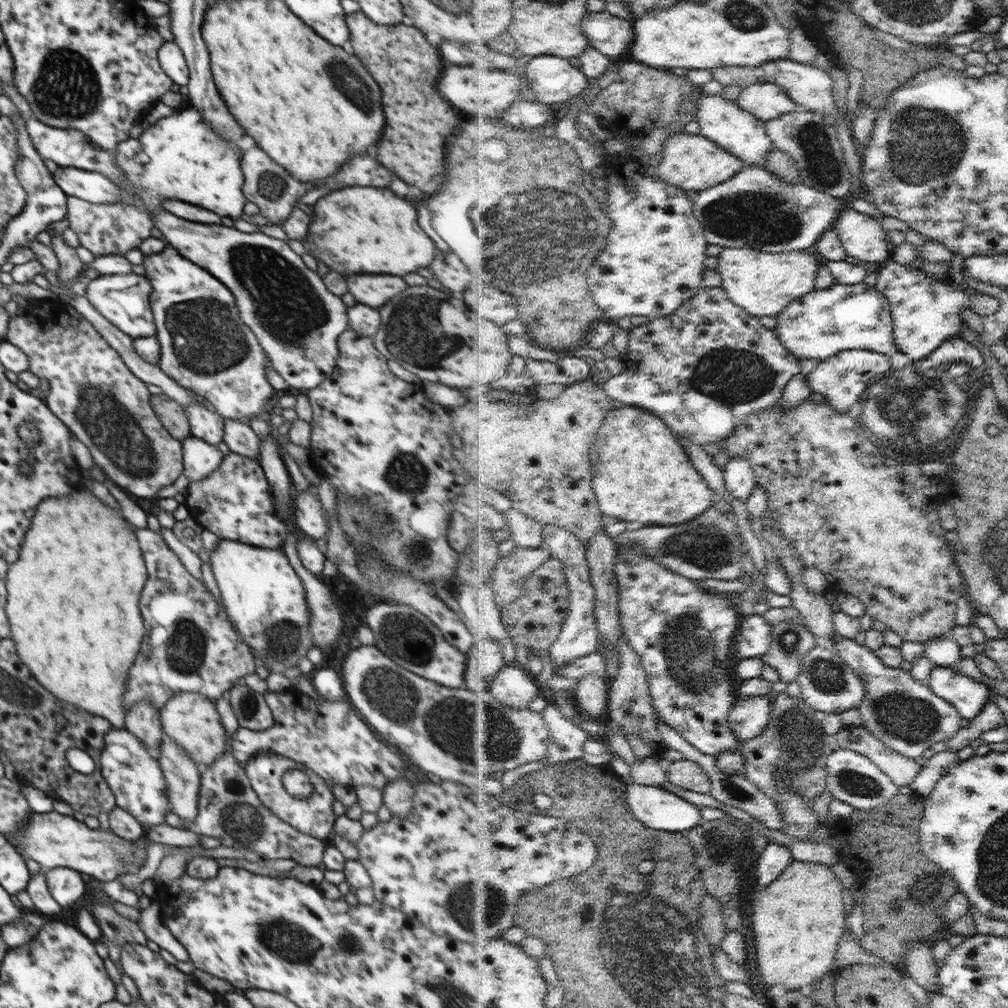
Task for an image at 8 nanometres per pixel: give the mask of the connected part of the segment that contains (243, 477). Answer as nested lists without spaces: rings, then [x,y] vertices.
[[[234,452],[224,456],[210,476],[189,484],[184,505],[198,524],[214,532],[220,540],[280,550],[288,535],[286,524],[276,512],[270,484],[261,464]]]

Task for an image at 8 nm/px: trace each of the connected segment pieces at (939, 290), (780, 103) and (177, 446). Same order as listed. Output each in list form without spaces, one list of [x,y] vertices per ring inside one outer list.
[[[890,259],[879,272],[879,289],[892,302],[893,317],[896,326],[896,340],[899,350],[914,362],[928,358],[952,335],[960,334],[959,324],[965,321],[959,319],[965,309],[974,309],[981,316],[990,315],[999,308],[999,300],[992,295],[964,290],[952,280],[933,279],[920,270],[920,266],[900,264],[898,260]]]
[[[770,82],[754,84],[743,91],[739,103],[765,121],[794,112],[799,106],[786,88]]]
[[[52,297],[30,300],[24,306],[18,306],[17,313],[10,316],[4,340],[28,356],[32,374],[48,380],[50,390],[44,397],[47,407],[88,447],[93,462],[104,468],[118,488],[129,496],[150,500],[160,488],[173,484],[183,474],[181,441],[175,439],[155,415],[151,407],[152,394],[146,383],[134,376],[120,354],[106,343],[82,313],[73,316],[68,312],[68,307]]]

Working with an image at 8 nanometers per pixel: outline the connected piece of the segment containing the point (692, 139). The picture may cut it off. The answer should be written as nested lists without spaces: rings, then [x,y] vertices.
[[[680,133],[667,141],[664,158],[659,166],[659,174],[671,185],[700,193],[717,187],[718,184],[724,184],[740,174],[745,168],[744,161],[740,156],[728,152],[726,148],[702,134],[694,136],[694,134]]]

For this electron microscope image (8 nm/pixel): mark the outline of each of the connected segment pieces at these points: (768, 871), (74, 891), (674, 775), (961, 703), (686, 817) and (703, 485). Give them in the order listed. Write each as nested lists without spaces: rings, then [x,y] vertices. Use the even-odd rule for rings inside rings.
[[[769,843],[757,862],[759,884],[770,886],[794,864],[795,860],[792,848],[778,843]]]
[[[52,868],[47,870],[45,875],[48,890],[61,908],[74,905],[86,892],[82,873],[72,868]]]
[[[684,758],[668,765],[667,769],[669,781],[674,785],[704,794],[713,792],[712,778],[708,776],[702,764]]]
[[[932,667],[929,682],[930,691],[953,704],[962,718],[977,717],[988,702],[988,686],[952,672],[952,667]]]
[[[631,783],[628,802],[649,827],[664,831],[692,831],[703,823],[700,806],[663,786]]]
[[[625,404],[622,408],[613,410],[598,431],[591,457],[594,488],[608,518],[642,522],[648,527],[674,526],[708,512],[718,499],[717,492],[710,488],[708,480],[700,474],[694,460],[690,458],[690,452],[678,440],[675,430],[661,416],[643,407]]]

